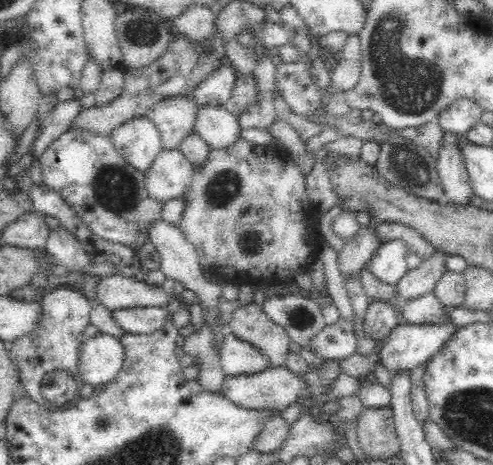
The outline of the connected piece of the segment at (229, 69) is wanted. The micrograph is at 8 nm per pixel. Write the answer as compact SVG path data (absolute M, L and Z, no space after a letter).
M222 63L192 91L191 97L199 107L224 106L232 98L235 82L235 67Z

